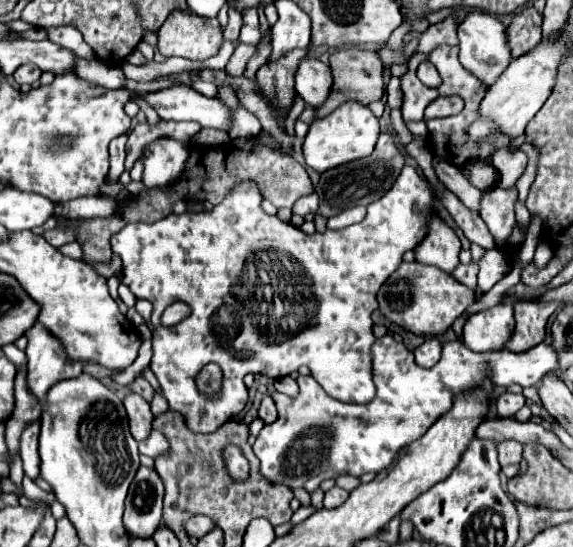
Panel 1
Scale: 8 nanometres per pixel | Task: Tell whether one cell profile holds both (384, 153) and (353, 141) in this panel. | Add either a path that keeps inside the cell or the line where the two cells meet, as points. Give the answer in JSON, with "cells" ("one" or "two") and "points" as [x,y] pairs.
{"cells":"two","points":[[320,174],[371,155],[383,130]]}

